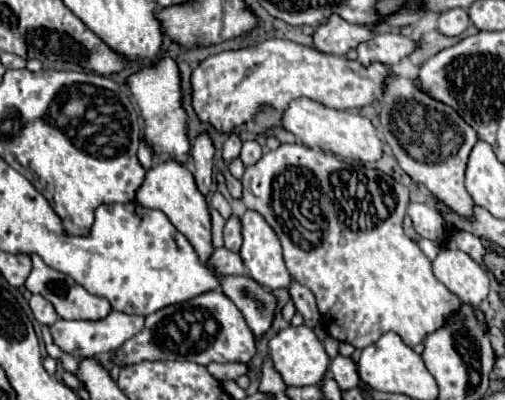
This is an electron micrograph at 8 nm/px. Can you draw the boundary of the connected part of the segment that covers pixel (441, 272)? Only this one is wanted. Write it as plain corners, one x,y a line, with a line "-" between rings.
441,248
433,260
433,272
461,302
479,306
489,294
489,274
461,250

